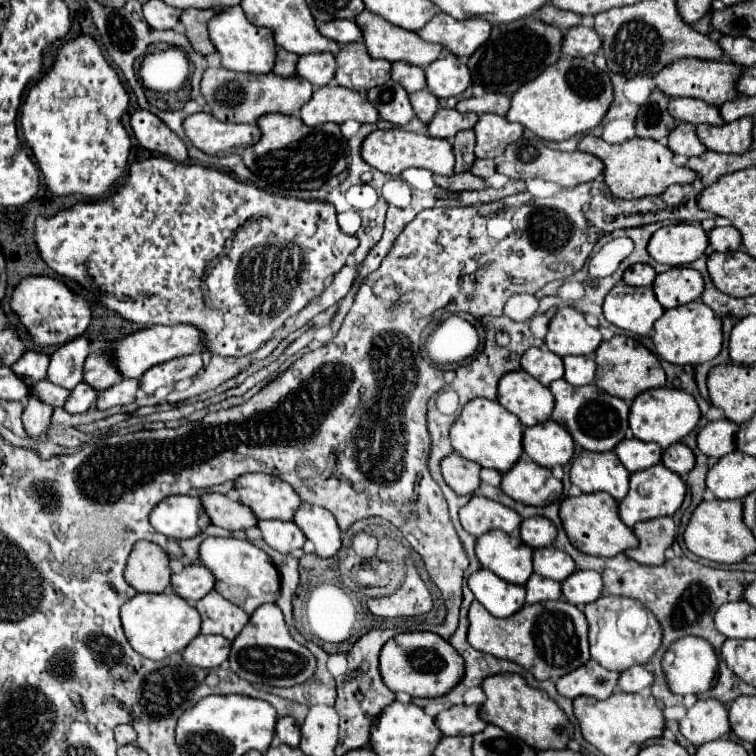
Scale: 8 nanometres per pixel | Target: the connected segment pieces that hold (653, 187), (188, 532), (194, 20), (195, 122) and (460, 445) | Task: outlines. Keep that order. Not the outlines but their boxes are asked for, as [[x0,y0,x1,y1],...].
[[578,135,696,199],[150,495,210,539],[180,7,222,55],[184,111,260,155],[450,399,522,473]]

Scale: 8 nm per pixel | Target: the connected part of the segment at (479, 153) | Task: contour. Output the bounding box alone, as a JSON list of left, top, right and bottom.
[474,113,524,159]

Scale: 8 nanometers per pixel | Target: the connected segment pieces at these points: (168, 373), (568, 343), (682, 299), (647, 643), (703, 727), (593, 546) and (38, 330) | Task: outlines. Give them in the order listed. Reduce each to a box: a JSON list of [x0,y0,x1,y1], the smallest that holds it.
[[140,353,202,395],[544,307,600,357],[654,267,702,309],[584,595,662,671],[680,699,730,745],[560,491,638,557],[10,275,92,347]]

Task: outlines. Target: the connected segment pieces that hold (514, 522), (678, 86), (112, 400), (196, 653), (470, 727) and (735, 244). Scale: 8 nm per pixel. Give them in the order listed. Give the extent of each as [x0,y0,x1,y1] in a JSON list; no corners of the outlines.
[[460,495,520,537],[656,59,744,107],[96,379,138,409],[182,635,230,669],[436,705,486,731],[708,227,740,251]]

